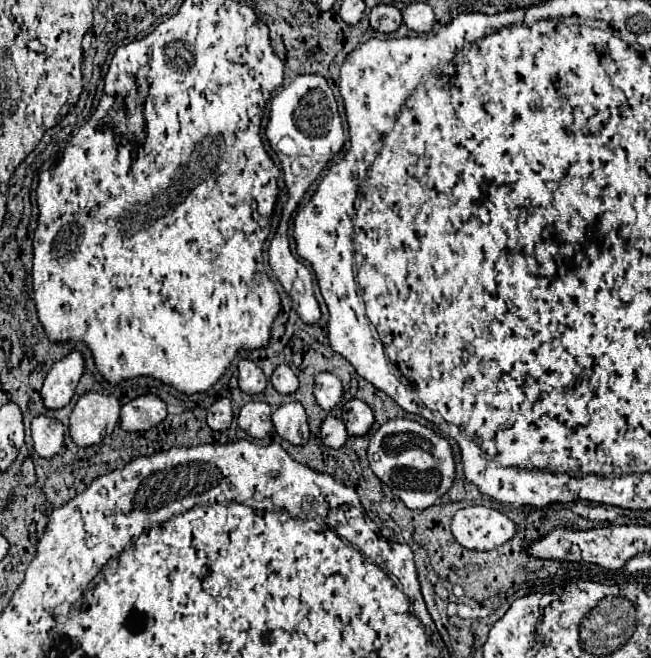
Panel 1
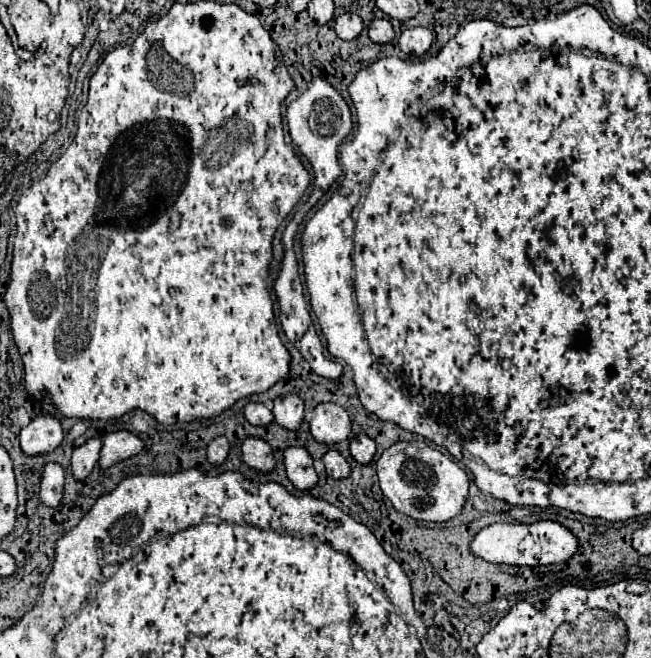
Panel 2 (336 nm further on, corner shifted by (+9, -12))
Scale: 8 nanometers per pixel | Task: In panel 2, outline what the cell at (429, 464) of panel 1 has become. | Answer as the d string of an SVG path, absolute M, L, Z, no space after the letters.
M424 441L394 443L376 461L376 473L380 489L390 499L394 509L416 521L448 521L460 515L468 497L466 471L460 469L458 463L444 455L440 449L434 449Z

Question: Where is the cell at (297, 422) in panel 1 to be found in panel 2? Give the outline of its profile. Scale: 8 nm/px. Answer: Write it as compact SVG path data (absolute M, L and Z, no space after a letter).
M288 447L284 451L284 467L292 485L306 491L318 483L318 475L312 467L312 457L304 447Z

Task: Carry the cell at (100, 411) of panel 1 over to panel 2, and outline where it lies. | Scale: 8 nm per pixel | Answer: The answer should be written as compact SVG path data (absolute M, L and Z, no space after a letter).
M92 437L84 445L80 445L80 447L76 447L72 451L72 465L70 465L70 469L72 469L72 475L76 479L86 479L90 475L92 467L98 461L100 447L102 447L102 441L98 437Z

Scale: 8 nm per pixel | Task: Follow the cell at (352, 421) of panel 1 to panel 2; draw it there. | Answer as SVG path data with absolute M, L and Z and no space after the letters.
M360 433L360 435L356 435L356 437L350 441L350 455L352 455L358 463L362 463L362 465L370 463L372 457L374 457L374 453L376 453L376 443L374 443L368 435Z

